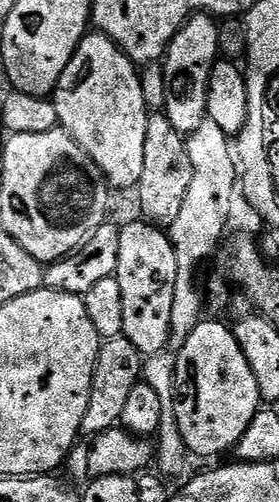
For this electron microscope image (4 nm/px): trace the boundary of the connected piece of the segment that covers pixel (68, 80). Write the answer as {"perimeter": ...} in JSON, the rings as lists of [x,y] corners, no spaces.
{"perimeter":[[[88,33],[72,61],[68,61],[68,69],[64,69],[52,92],[52,102],[58,114],[57,126],[88,153],[107,180],[115,188],[133,188],[140,173],[144,173],[144,137],[148,129],[148,108],[135,63],[106,35]]]}

